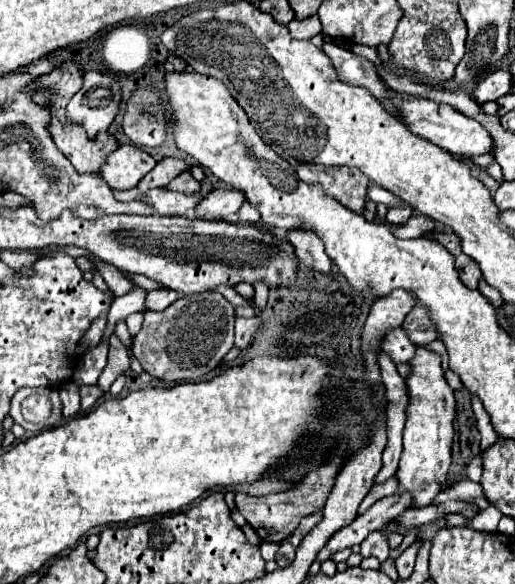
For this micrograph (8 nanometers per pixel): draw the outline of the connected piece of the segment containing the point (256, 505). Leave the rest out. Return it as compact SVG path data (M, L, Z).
M333 458L333 460L327 460L325 464L313 468L301 484L293 486L287 492L269 494L269 496L261 496L261 498L253 498L253 496L247 496L247 494L237 494L235 496L237 510L247 520L247 524L251 524L255 528L255 532L259 534L259 538L263 542L267 540L267 542L281 544L283 540L287 540L293 534L293 530L297 528L301 518L305 518L313 512L319 512L323 508L323 502L327 500L327 494L331 492L331 486L335 482L335 476L337 476L339 468L341 468L341 460Z

